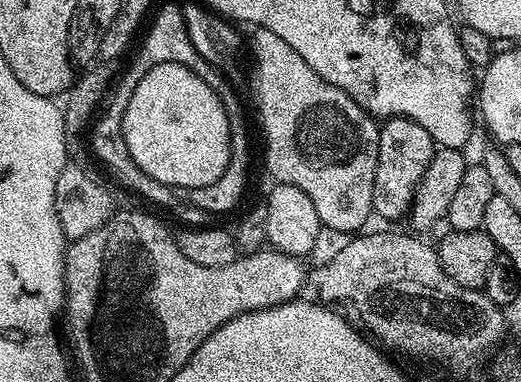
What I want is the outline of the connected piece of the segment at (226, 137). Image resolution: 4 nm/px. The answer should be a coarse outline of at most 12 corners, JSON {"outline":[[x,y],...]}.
{"outline":[[164,62],[124,103],[123,140],[154,182],[199,188],[229,163],[225,105]]}

